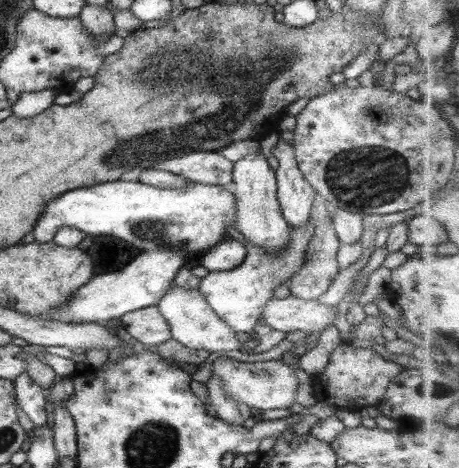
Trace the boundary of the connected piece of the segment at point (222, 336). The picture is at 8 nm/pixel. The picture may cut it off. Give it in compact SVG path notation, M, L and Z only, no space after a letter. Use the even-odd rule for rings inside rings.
M173 284L162 299L157 301L156 306L169 323L172 337L190 349L214 353L216 351L234 351L242 347L234 329L213 311L198 288L183 288Z

